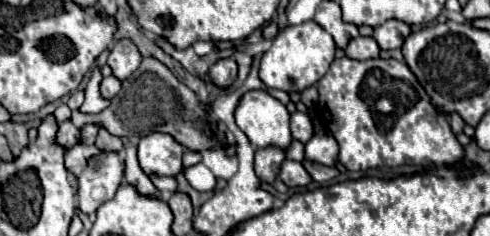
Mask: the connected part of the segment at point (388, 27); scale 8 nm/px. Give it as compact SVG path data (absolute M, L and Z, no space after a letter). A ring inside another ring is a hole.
M387 21L375 29L375 41L381 49L399 49L403 45L403 39L411 33L411 27L403 21Z

